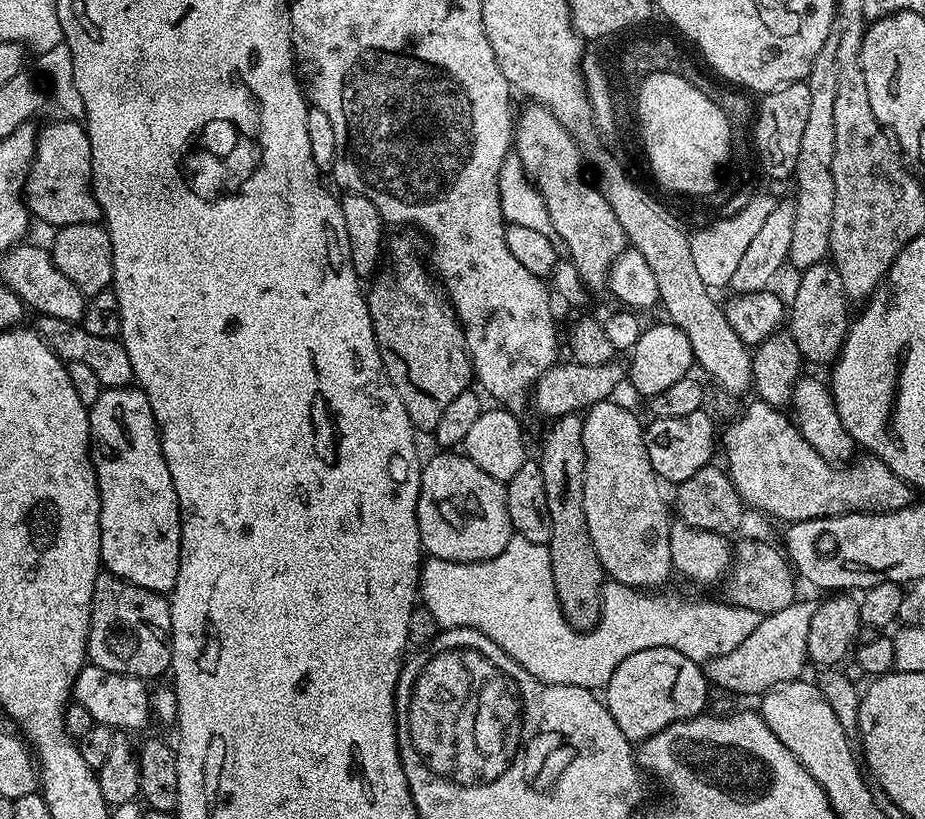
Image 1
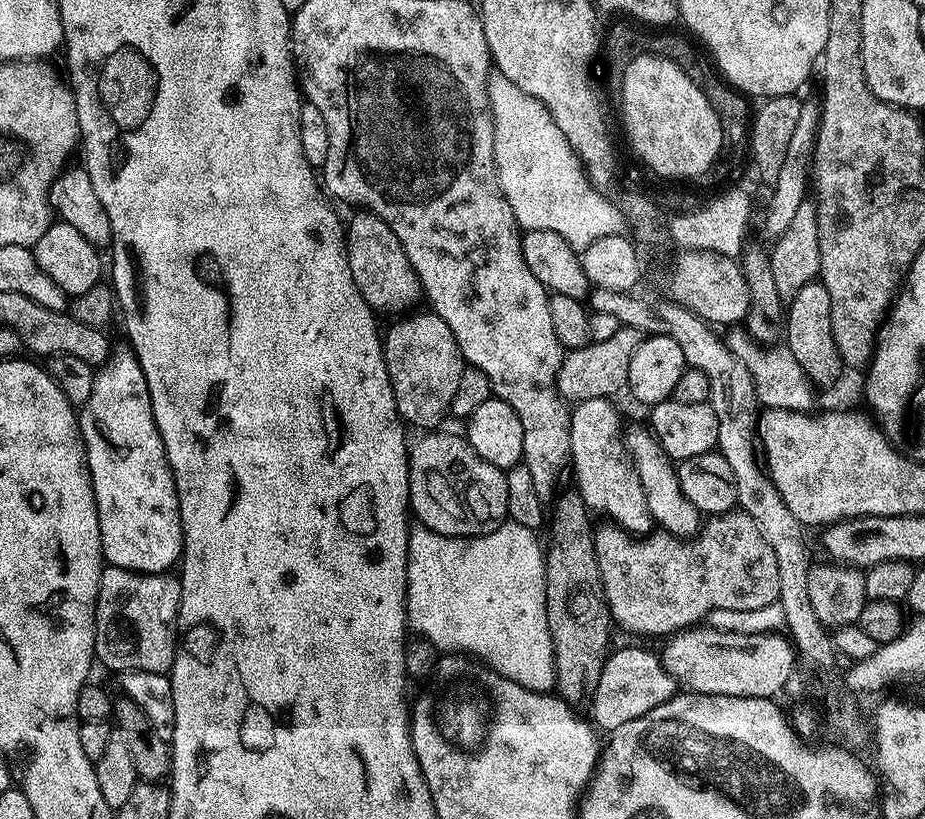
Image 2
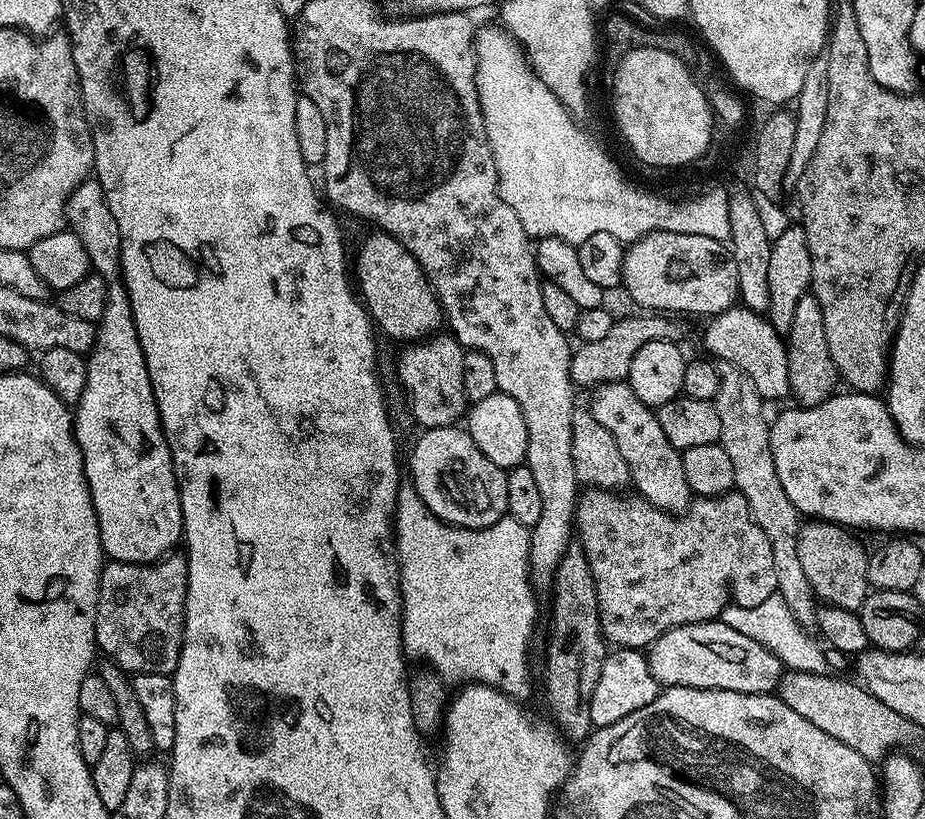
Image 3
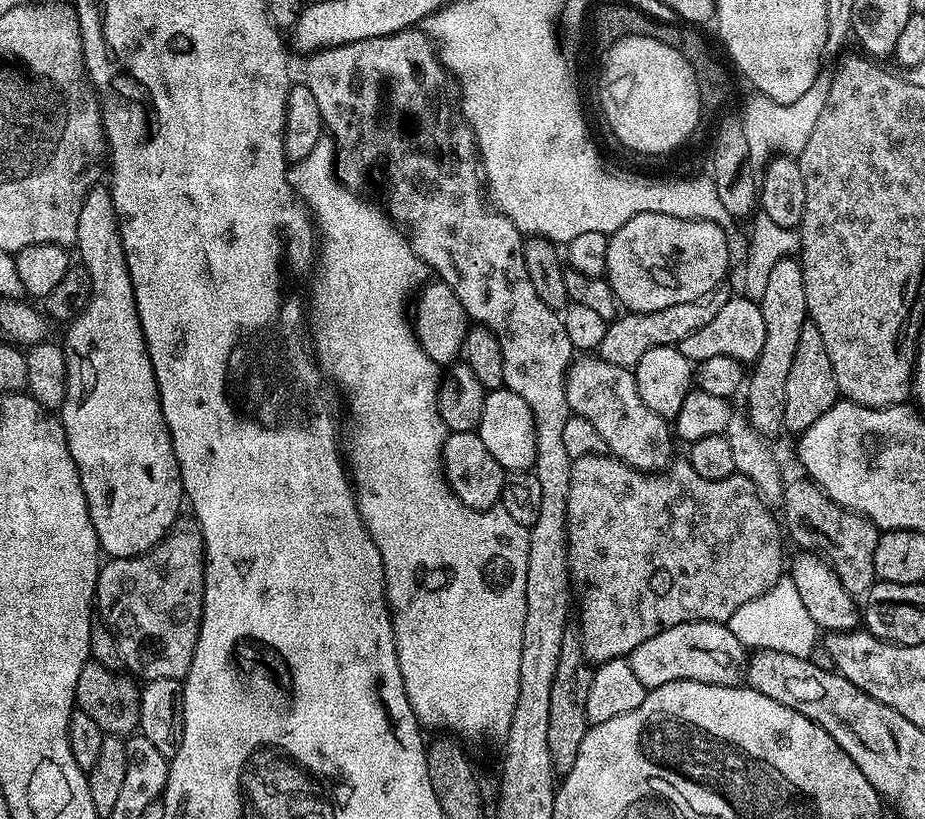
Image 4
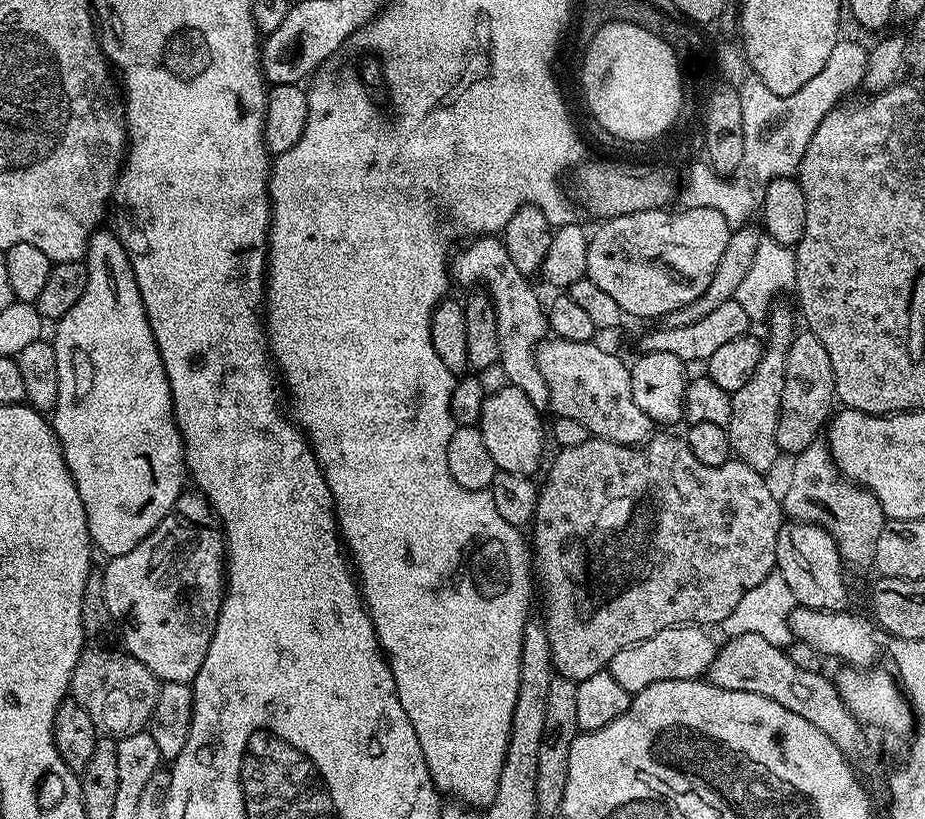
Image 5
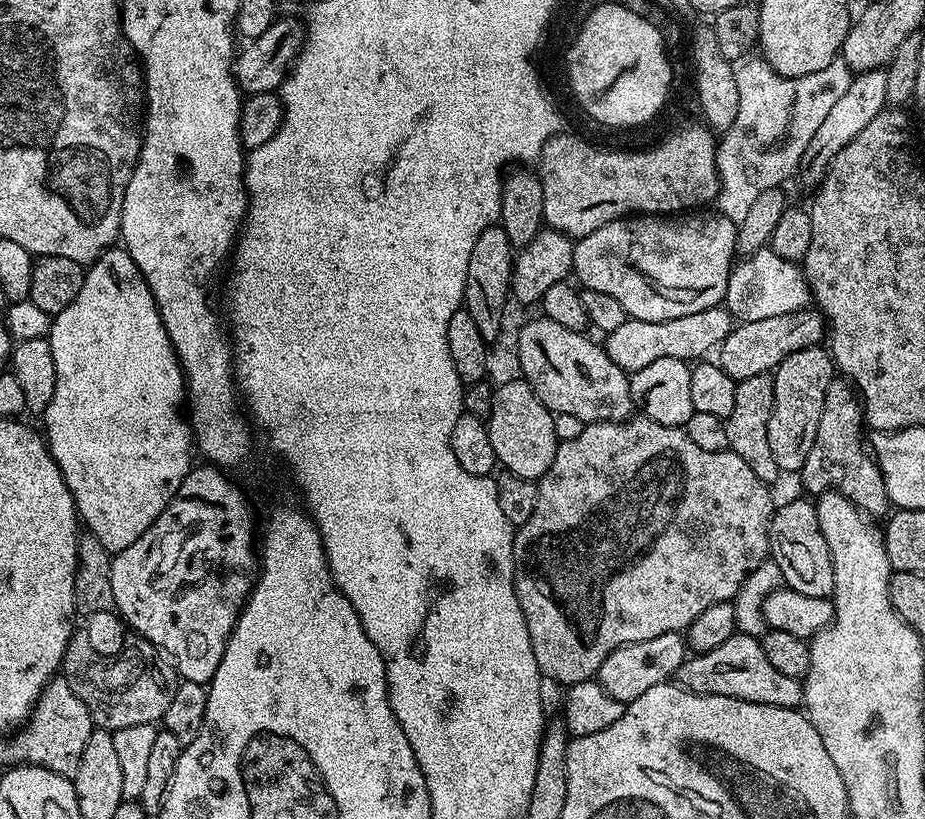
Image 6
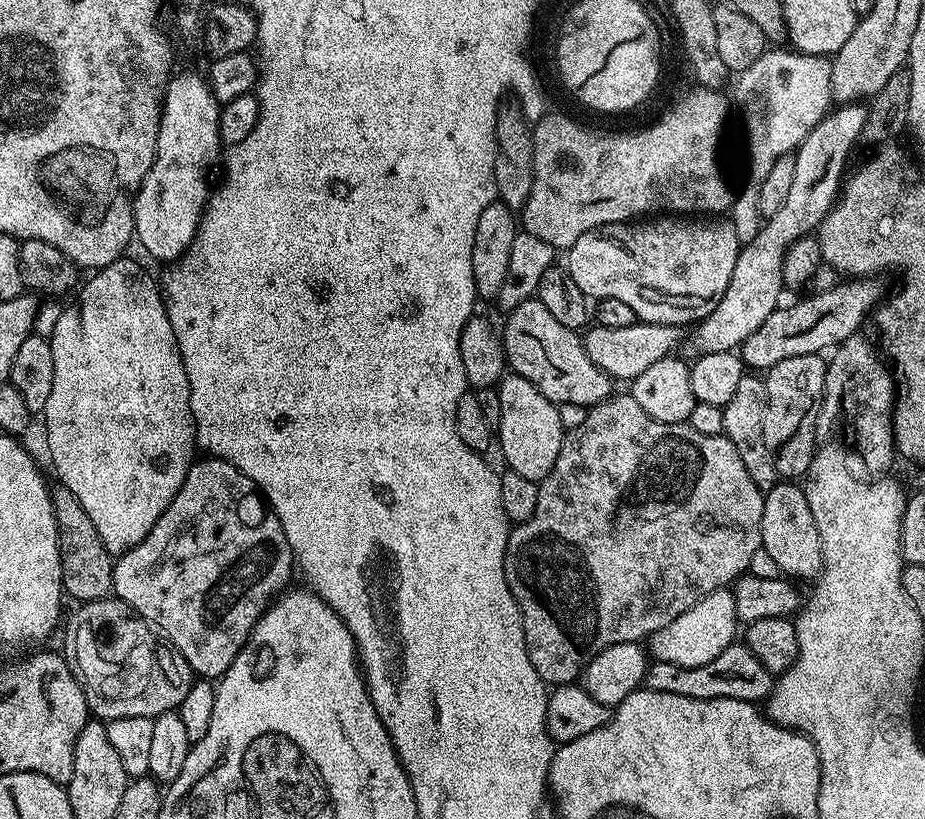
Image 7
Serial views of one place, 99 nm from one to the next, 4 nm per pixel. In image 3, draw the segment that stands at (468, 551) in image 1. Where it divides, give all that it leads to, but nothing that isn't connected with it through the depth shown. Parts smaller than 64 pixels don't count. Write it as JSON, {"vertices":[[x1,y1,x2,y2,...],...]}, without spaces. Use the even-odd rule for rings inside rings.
{"vertices":[[453,426,450,428,426,428,419,433,421,436,417,438,416,445,412,448,412,457,407,457,406,468,412,471,411,487,415,488,416,493,422,498,424,505,434,513,440,520,445,520,448,524,453,524,459,528,485,528,486,526,494,526,494,522,498,522,502,517,508,515,508,503,506,502,506,478,507,471,498,466,494,466,494,462,490,462,490,458,486,458,486,454,482,454,482,450,478,450,478,445,474,443,474,438,470,438,467,427]]}

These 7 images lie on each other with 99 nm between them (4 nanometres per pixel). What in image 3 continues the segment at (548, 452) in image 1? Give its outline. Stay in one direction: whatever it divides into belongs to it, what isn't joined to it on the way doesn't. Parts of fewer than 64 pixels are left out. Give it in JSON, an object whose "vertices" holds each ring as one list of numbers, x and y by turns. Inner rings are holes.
{"vertices":[[573,542,569,545,568,553,558,564,550,595,552,595,552,621,548,624,544,692,548,695,548,708,552,711,551,719,555,727,569,741,583,742,594,731,590,722,590,698,594,698,594,686,598,682,598,674,602,674,606,641,600,625,600,607,598,590,594,586,594,574,579,543]]}

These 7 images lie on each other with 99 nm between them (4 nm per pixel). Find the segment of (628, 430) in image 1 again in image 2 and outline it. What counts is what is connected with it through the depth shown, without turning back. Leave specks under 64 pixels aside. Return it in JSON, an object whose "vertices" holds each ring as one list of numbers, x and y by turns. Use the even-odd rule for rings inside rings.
{"vertices":[[590,398,571,409,570,466,576,470,578,491,589,510,609,516,615,527,629,534,648,534,653,531,654,521,646,506,637,464,626,443,626,429,620,425,620,412,612,403,611,399]]}

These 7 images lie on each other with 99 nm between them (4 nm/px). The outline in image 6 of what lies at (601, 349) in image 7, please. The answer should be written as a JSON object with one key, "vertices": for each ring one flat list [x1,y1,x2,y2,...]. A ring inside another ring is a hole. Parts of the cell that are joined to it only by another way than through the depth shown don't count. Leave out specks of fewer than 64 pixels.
{"vertices":[[724,306,698,310,698,314,686,314,686,318,670,318,662,322,646,322,629,319,618,326,618,330,603,337,602,347,605,354,623,372,634,373,658,358,678,358,689,362,699,361,708,351,719,349,734,327,734,319]]}

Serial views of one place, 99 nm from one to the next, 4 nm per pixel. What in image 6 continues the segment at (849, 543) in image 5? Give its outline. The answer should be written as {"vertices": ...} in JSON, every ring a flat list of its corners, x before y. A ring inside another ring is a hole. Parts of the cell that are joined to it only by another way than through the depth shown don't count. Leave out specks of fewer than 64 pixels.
{"vertices":[[843,378,833,379,832,385,826,390,822,418,818,418,818,430,814,434,814,446,810,446,810,454,806,454,806,462,799,470,798,479,804,483,805,490,813,494,831,491,842,493,869,517,883,517,889,511,890,501,882,470,871,451,866,450,863,407,849,381]]}

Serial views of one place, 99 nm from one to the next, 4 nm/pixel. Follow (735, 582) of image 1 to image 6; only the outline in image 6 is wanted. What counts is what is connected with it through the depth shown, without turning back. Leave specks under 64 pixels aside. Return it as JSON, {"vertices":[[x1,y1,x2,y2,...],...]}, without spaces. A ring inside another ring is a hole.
{"vertices":[[643,414,619,420,616,424,601,420,596,424,585,424,578,438,559,441,554,462,550,462,550,470,540,477,536,489,538,503,534,505,534,514,530,514,530,518,526,518,526,522,514,532,514,590,518,594,518,606,522,606,526,618,526,630,530,630,534,662,538,662,541,677,548,679,549,676,556,684,571,686,593,679,606,657,622,646,646,642,646,638,658,638,658,634,683,633,708,606,735,600,742,582,746,582,750,573,770,556,768,528,772,525,774,503,768,493,771,492,769,485,763,484,738,454,730,450,701,450,690,442,683,428,662,426,662,422,654,422]]}

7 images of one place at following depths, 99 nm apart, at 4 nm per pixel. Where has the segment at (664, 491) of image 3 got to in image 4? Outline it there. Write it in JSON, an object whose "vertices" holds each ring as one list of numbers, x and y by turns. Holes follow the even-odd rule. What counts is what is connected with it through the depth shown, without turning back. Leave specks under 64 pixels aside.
{"vertices":[[584,354,569,364,564,381,569,413,586,418,602,434,605,449,617,460,639,472,659,472,672,463,674,436,669,421,642,402,633,369,614,366,596,354]]}

